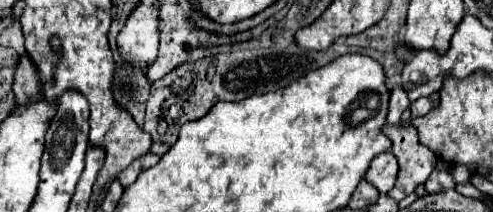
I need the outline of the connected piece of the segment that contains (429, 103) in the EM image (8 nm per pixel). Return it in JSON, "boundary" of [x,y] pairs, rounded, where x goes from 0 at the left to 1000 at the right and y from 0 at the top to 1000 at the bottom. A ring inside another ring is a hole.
{"boundary":[[[878,439],[878,448],[870,448],[870,458],[854,458],[854,467],[846,467],[842,486],[834,486],[834,561],[866,542],[866,533],[886,495],[886,476],[890,476],[890,448]]]}

